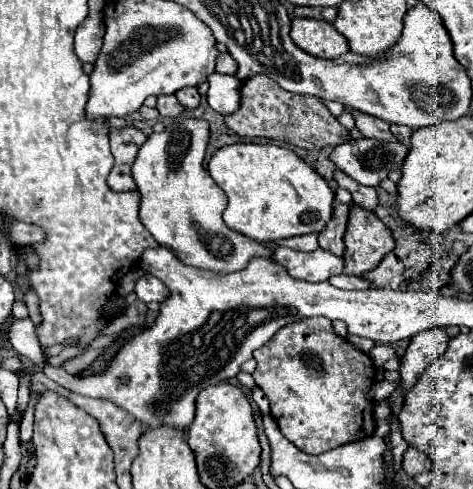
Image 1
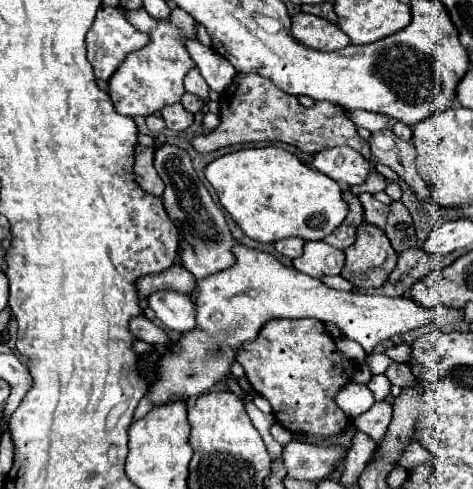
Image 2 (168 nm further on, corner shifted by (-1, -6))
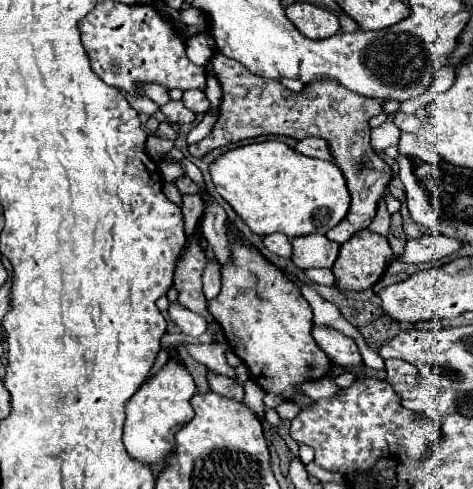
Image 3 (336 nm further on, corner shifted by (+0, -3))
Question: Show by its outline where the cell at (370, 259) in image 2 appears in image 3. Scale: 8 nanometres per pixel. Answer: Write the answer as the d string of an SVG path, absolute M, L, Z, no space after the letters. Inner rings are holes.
M361 229L357 231L357 235L353 235L353 239L343 243L339 249L339 257L333 265L335 285L343 291L365 291L381 279L381 275L385 273L385 267L391 261L393 261L393 251L389 251L387 239L369 229Z

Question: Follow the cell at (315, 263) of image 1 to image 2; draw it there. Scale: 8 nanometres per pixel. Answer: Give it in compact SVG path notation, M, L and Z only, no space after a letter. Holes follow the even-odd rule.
M322 240L306 242L304 254L300 258L294 258L292 264L296 270L312 278L334 276L334 274L340 274L344 268L344 252Z

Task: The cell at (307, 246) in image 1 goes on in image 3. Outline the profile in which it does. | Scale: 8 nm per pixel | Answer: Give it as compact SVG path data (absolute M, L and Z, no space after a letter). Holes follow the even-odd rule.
M283 233L267 235L267 237L263 239L263 243L265 243L265 247L267 247L271 253L275 253L275 255L279 255L279 257L291 257L291 253L293 253L291 239L289 239L287 235L283 235Z

